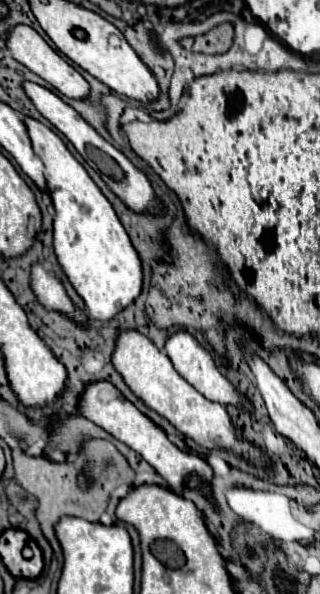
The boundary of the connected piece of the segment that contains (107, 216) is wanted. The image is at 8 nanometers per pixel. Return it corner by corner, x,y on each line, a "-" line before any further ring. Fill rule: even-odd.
24,115
24,125
30,133
34,153
44,163
46,185
54,203
54,253
56,259
84,299
90,317
106,321
130,305
142,291
142,267
136,249
130,243
114,207
102,195
98,185
86,173
82,163
68,151
66,143
38,119

